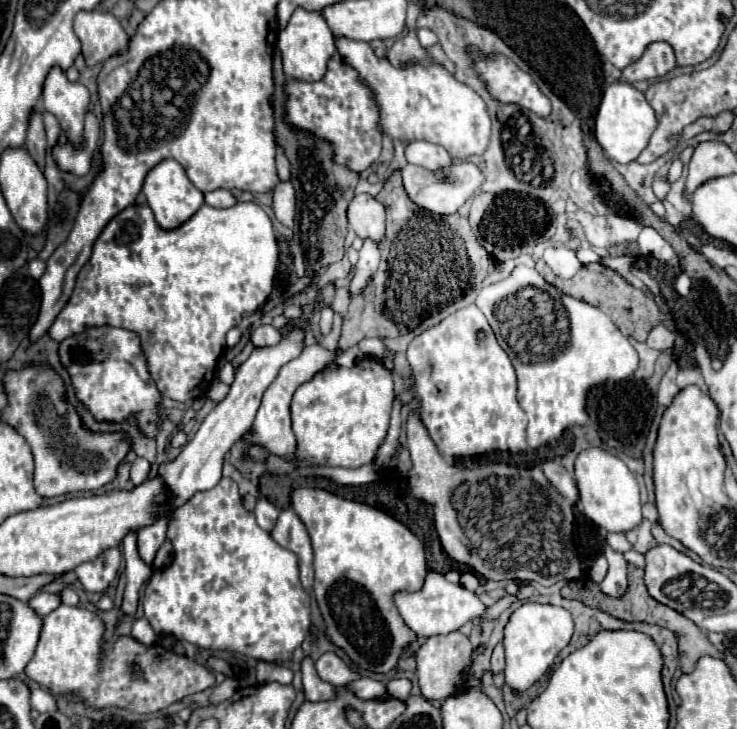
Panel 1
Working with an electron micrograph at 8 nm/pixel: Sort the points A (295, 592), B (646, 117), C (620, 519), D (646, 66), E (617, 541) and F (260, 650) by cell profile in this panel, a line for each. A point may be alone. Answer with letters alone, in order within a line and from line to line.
A F
B
C
D
E

